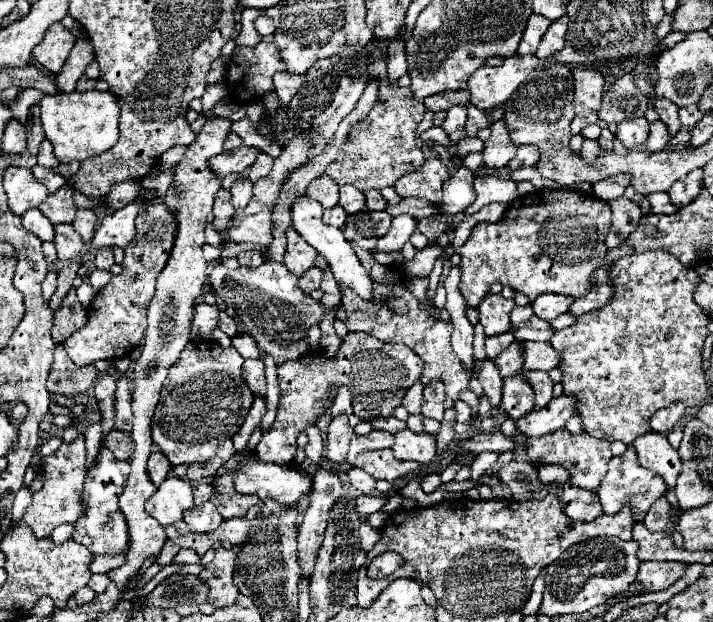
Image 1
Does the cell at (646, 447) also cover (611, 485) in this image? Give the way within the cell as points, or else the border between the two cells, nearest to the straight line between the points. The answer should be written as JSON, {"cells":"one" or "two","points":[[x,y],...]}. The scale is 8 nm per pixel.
{"cells":"two","points":[[632,445],[636,451],[640,466],[659,474],[668,485],[669,492]]}

